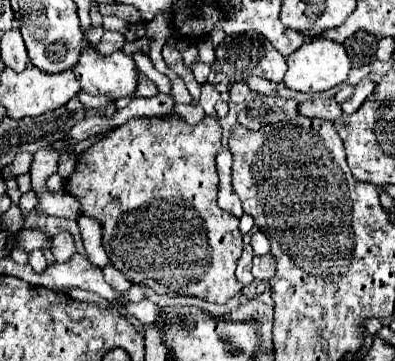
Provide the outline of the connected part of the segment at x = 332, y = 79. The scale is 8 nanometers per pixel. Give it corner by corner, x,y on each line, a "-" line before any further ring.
311,39
309,43
303,43
293,55
287,59
287,73
285,73
285,87
291,91
301,91
301,93
313,93
313,91
327,91
343,81
347,81
347,75
351,71
349,57
343,49
343,45
333,43
329,39

